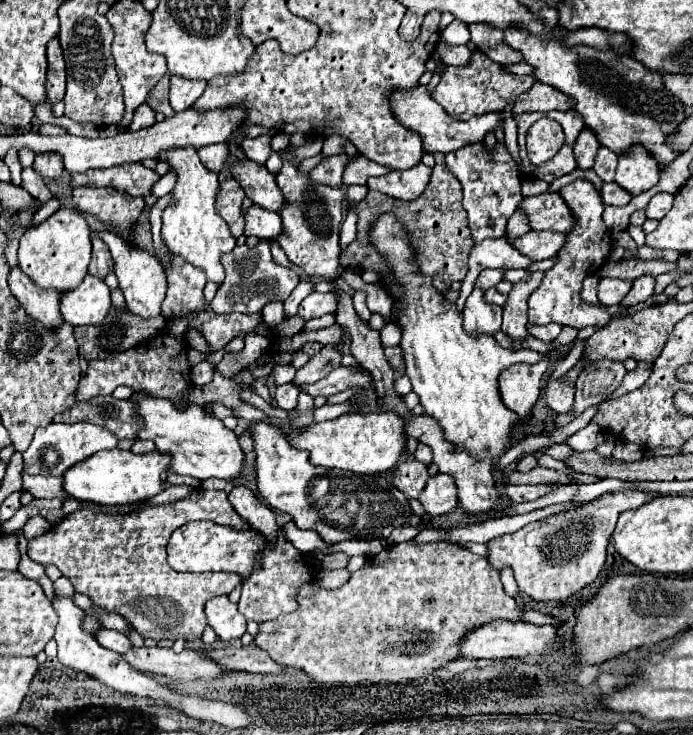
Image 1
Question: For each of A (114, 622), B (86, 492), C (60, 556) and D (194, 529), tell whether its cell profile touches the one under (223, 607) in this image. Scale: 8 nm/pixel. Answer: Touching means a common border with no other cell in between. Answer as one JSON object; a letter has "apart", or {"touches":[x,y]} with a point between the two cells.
{"A":"apart","B":"apart","C":{"touches":[206,601]},"D":"apart"}

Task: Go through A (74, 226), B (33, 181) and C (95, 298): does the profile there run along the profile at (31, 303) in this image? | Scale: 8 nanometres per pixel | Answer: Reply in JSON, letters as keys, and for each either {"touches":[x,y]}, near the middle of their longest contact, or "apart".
{"A":{"touches":[35,282]},"B":"apart","C":{"touches":[59,307]}}

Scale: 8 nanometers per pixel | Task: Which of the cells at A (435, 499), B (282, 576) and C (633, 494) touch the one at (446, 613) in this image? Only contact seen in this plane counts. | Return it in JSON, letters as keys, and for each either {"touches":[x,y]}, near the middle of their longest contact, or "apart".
{"A":"apart","B":{"touches":[296,605]},"C":{"touches":[491,565]}}

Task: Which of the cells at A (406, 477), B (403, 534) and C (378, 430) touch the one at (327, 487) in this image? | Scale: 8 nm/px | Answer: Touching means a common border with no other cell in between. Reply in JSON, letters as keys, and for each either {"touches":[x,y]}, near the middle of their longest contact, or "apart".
{"A":{"touches":[399,490]},"B":{"touches":[394,529]},"C":{"touches":[327,467]}}

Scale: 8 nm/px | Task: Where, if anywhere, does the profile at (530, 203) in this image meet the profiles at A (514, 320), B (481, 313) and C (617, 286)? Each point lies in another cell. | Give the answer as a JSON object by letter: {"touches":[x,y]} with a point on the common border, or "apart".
{"A":"apart","B":"apart","C":"apart"}

